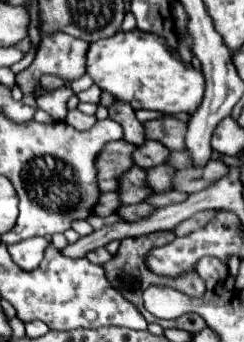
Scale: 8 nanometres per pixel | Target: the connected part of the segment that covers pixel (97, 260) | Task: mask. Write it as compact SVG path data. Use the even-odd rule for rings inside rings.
M100 247L96 250L88 252L88 254L86 254L86 258L88 258L88 260L93 264L102 266L102 264L112 258L112 255L106 250L105 247Z

